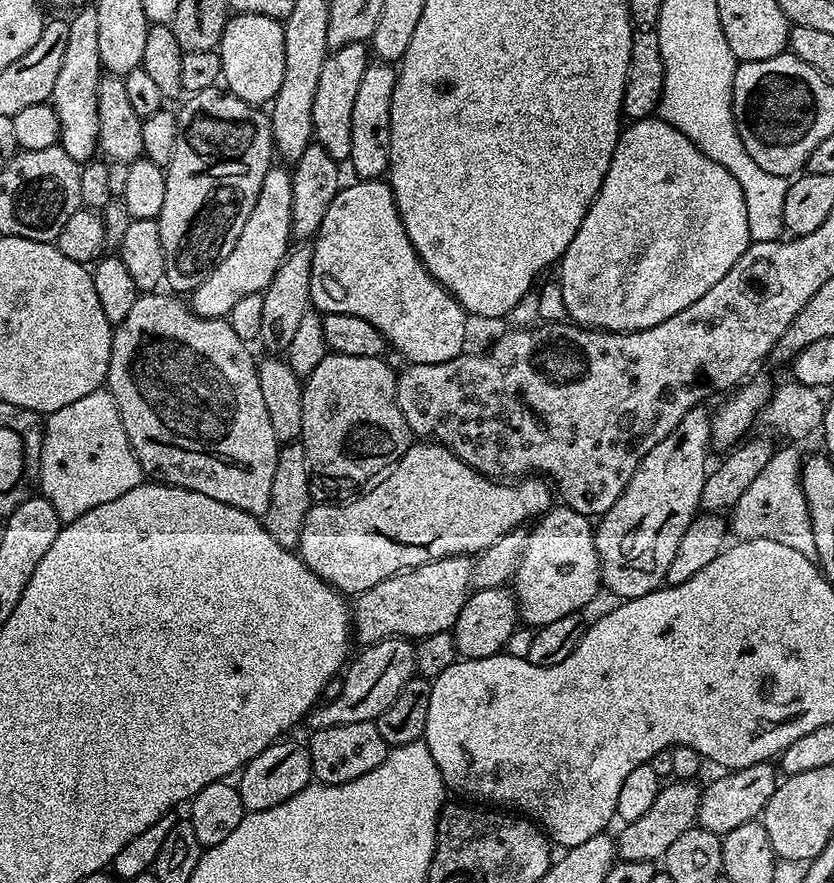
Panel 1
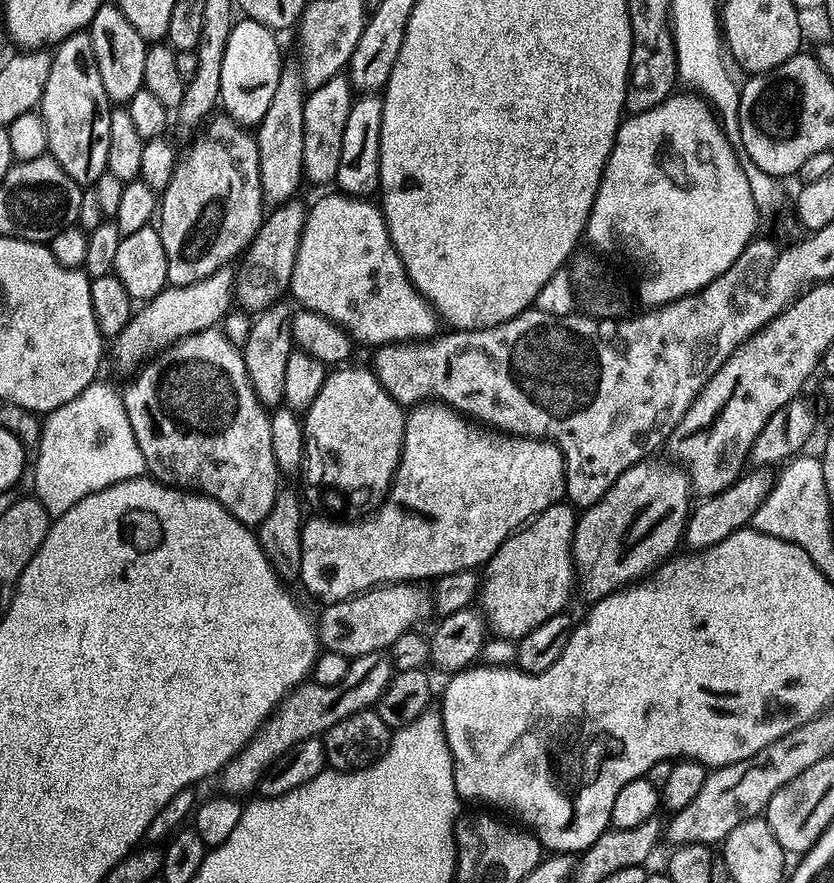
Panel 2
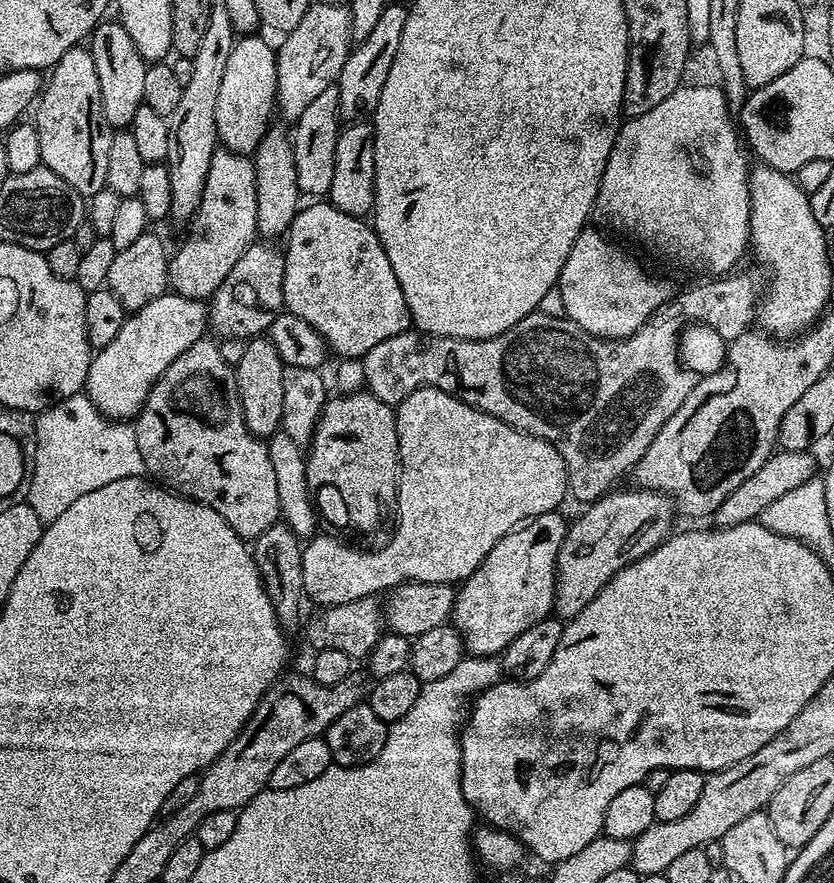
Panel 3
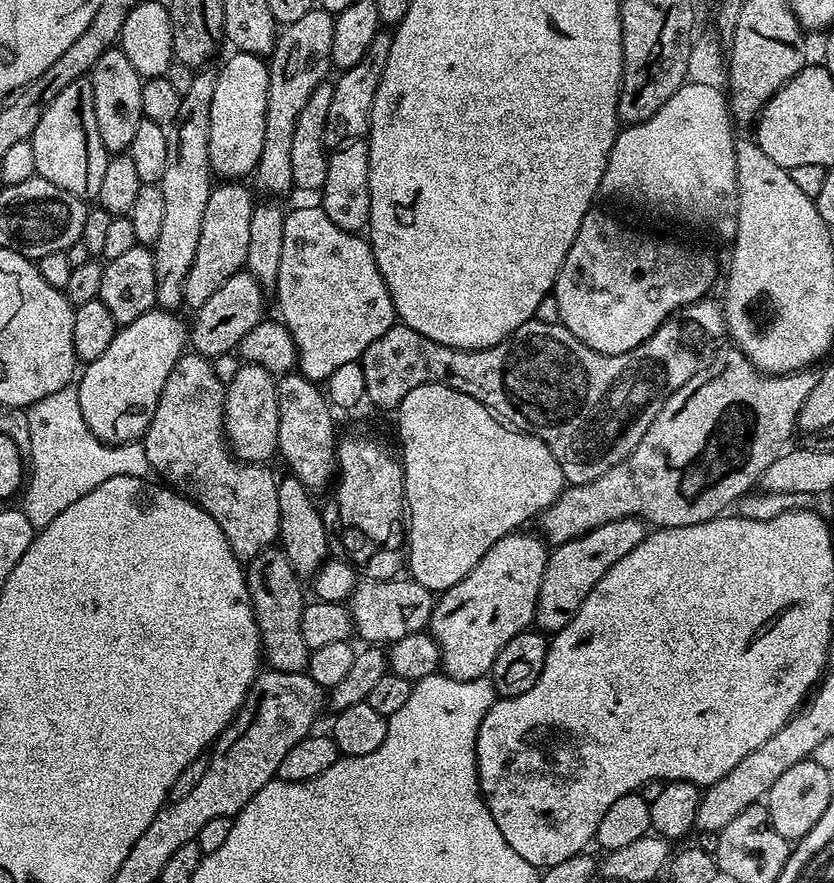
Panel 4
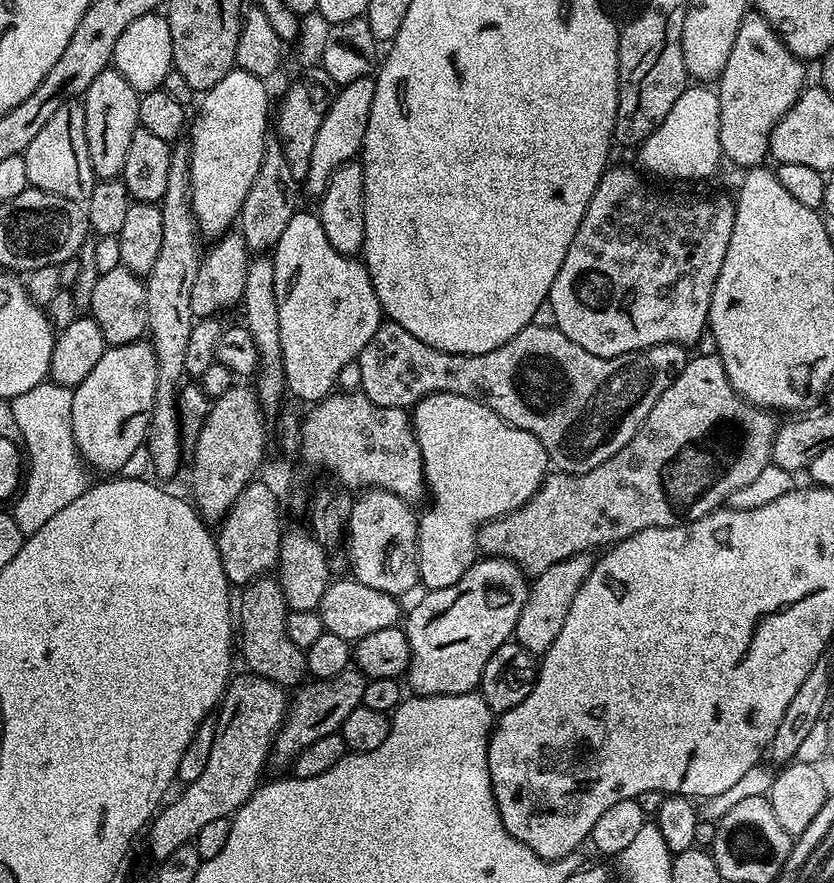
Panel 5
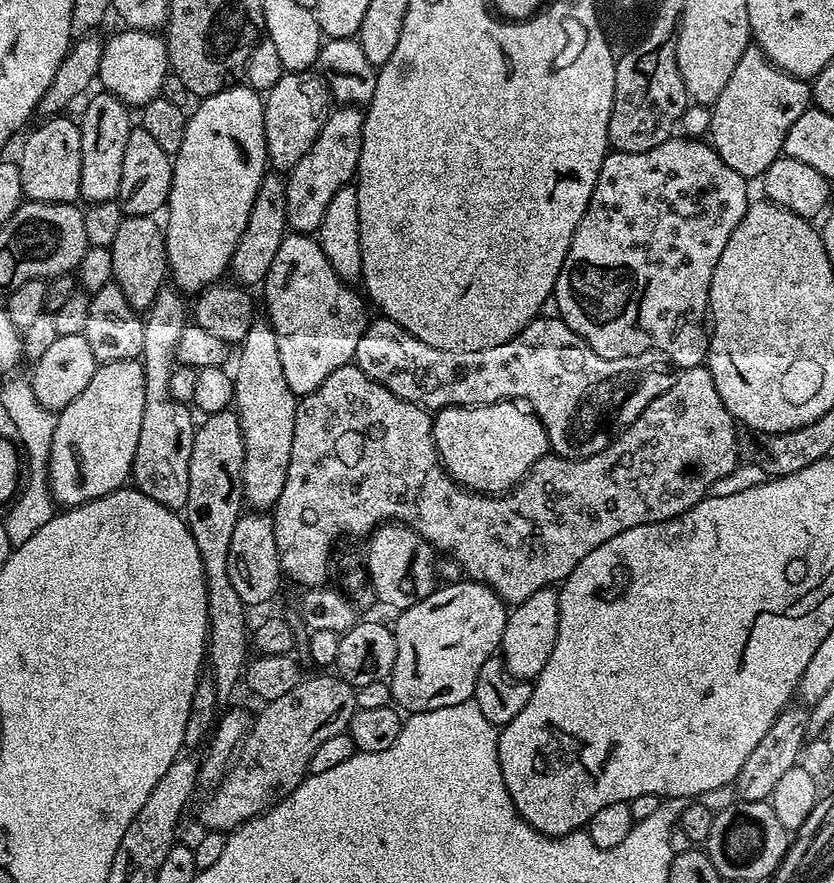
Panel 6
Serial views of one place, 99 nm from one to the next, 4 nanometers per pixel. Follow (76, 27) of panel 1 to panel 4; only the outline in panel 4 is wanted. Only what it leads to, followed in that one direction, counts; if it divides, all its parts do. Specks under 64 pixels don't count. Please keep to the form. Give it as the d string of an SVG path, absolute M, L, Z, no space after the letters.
M87 79L75 80L44 108L31 136L36 175L54 182L58 190L88 202L96 197L108 165L109 150L103 145L95 117L94 94Z

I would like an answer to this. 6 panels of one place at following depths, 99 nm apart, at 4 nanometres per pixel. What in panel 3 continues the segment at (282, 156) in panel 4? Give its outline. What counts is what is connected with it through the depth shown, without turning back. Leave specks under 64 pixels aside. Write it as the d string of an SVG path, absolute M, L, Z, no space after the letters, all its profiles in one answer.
M314 2L302 14L302 22L294 26L276 48L276 102L278 116L288 122L302 118L302 110L322 94L322 90L333 87L340 79L340 71L350 51L352 31L350 14L341 4Z

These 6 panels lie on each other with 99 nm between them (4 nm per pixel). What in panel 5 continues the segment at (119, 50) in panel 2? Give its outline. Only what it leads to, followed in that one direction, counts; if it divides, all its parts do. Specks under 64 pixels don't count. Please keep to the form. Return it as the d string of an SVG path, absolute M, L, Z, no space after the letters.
M111 66L102 70L102 74L94 78L94 82L82 95L91 165L99 179L117 179L123 175L130 139L133 137L133 130L139 127L139 97L140 94L122 78L122 74L118 74Z

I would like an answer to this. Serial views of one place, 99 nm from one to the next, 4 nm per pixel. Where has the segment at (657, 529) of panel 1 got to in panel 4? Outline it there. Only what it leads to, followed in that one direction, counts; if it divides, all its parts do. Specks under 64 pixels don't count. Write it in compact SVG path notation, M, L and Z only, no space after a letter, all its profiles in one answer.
M635 518L614 520L598 526L581 536L575 536L570 542L557 544L549 551L546 570L542 574L542 586L536 603L535 627L545 634L555 634L563 630L578 614L582 602L586 602L586 594L594 590L598 578L618 562L646 535L644 521Z

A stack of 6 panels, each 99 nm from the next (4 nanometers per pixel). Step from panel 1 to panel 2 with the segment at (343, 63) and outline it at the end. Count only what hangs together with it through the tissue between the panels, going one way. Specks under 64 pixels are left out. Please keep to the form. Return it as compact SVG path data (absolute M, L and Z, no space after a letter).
M341 74L311 89L304 102L304 137L302 138L302 162L305 177L316 184L329 184L338 174L338 162L342 162L342 134L346 131L346 118L350 118L350 106L354 99L352 82Z

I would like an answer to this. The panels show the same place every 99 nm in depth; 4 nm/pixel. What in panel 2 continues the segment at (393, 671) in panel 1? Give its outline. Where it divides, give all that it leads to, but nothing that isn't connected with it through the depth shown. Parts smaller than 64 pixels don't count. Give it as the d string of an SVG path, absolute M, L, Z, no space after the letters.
M387 651L371 652L355 657L349 663L345 677L336 685L320 685L305 682L295 691L281 700L265 720L264 725L250 738L250 742L228 765L222 769L224 776L223 791L228 794L248 792L257 787L260 775L278 759L286 750L298 746L303 740L314 740L323 737L334 722L342 722L342 718L350 718L350 714L369 711L377 702L386 686L392 680L394 660Z

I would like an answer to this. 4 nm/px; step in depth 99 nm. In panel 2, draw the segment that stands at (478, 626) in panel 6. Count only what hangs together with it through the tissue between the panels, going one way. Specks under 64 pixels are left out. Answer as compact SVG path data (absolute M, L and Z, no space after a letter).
M571 503L552 504L508 536L488 559L488 576L486 572L482 584L482 615L495 635L519 642L530 630L538 630L542 622L569 607L568 599L577 583L576 565L572 562L577 515Z

